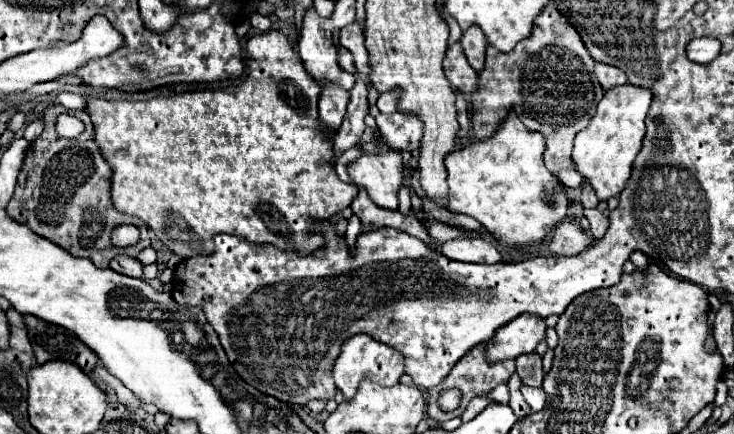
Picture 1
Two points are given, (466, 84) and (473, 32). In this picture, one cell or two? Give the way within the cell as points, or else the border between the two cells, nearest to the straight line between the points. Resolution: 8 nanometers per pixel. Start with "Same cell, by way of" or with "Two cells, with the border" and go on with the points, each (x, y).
Two cells, with the border (459, 41), (461, 43), (461, 46), (463, 47), (463, 52), (467, 57), (468, 63), (479, 74)

